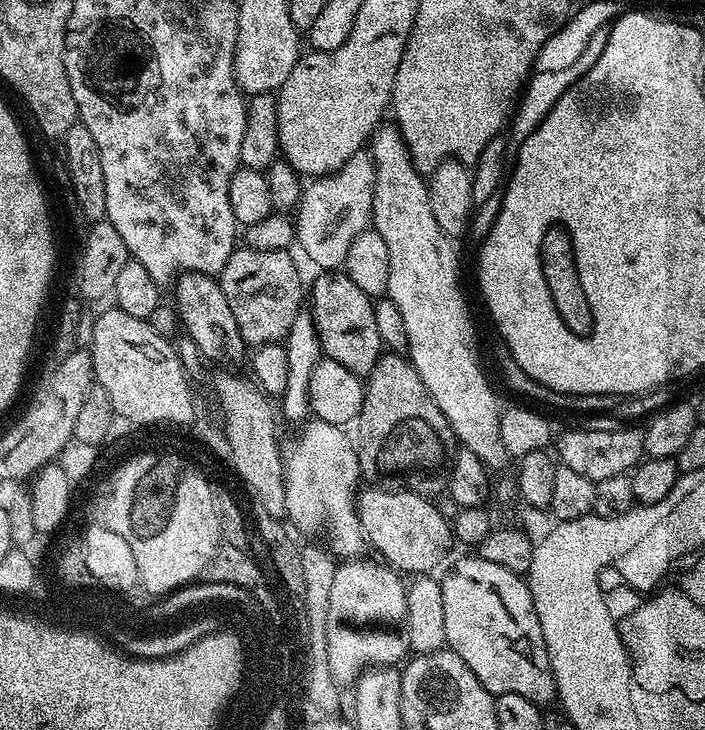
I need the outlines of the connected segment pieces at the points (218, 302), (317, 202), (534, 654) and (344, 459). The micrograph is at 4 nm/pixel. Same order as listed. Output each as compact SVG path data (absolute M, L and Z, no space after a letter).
M182 272L174 281L176 288L176 312L179 323L186 331L187 339L194 342L205 361L213 360L216 366L236 366L244 356L246 345L234 322L234 314L226 303L226 294L222 294L219 279L205 272Z
M367 151L355 152L337 172L317 176L303 185L300 202L294 209L295 243L320 270L341 267L350 242L372 223L372 191L376 185L376 162Z
M472 554L458 561L442 576L440 589L442 611L446 617L447 651L458 654L458 658L462 658L462 662L474 670L474 678L478 678L478 682L482 682L493 697L522 694L522 698L530 698L530 702L541 706L547 706L551 700L557 699L556 679L550 666L546 642L542 638L542 622L538 622L532 595L521 573L511 572L506 570L506 566L486 562L479 554Z
M312 418L300 429L300 437L282 448L287 519L312 532L324 528L328 535L327 547L334 557L359 557L366 541L356 513L358 488L355 484L362 480L357 449L353 441L352 444L348 441L344 433L347 431L341 425Z

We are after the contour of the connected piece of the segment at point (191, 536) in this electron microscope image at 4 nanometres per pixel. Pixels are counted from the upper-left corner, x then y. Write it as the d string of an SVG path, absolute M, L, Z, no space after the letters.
M207 479L184 480L184 485L180 487L180 504L176 504L176 516L172 516L172 524L168 524L168 529L160 532L156 540L143 540L130 545L134 562L137 563L139 583L146 591L169 594L191 585L220 547L222 541L214 488L210 484Z

